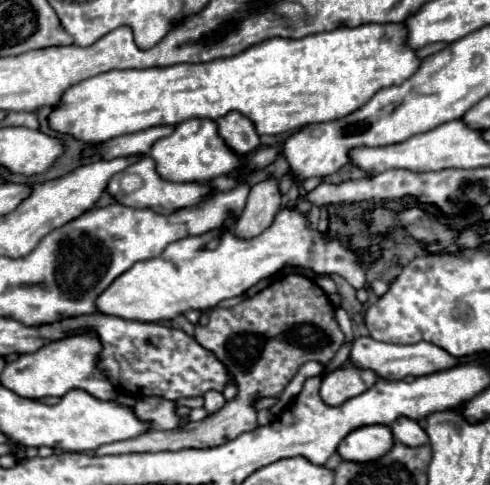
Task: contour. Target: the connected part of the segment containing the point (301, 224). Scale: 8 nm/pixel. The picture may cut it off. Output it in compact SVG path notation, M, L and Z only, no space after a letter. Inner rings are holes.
M280 209L276 213L274 223L258 237L254 239L236 239L232 231L220 233L218 229L200 235L200 237L188 237L188 239L180 239L176 243L170 243L162 255L158 255L156 259L148 259L148 261L140 261L134 263L128 271L124 271L124 275L116 277L112 281L112 285L102 291L96 299L96 309L104 315L116 315L122 319L136 319L136 321L170 321L178 315L184 315L186 311L198 309L212 309L216 307L220 301L236 297L246 293L252 285L256 285L260 279L268 279L274 273L278 273L284 265L294 265L294 267L310 267L314 269L318 275L320 273L336 273L346 277L346 281L354 287L354 289L364 289L366 279L364 279L364 267L356 261L354 253L348 251L348 247L340 241L340 239L324 239L318 231L310 231L308 221L294 209ZM220 235L220 245L216 249L204 249L204 245L214 237Z

